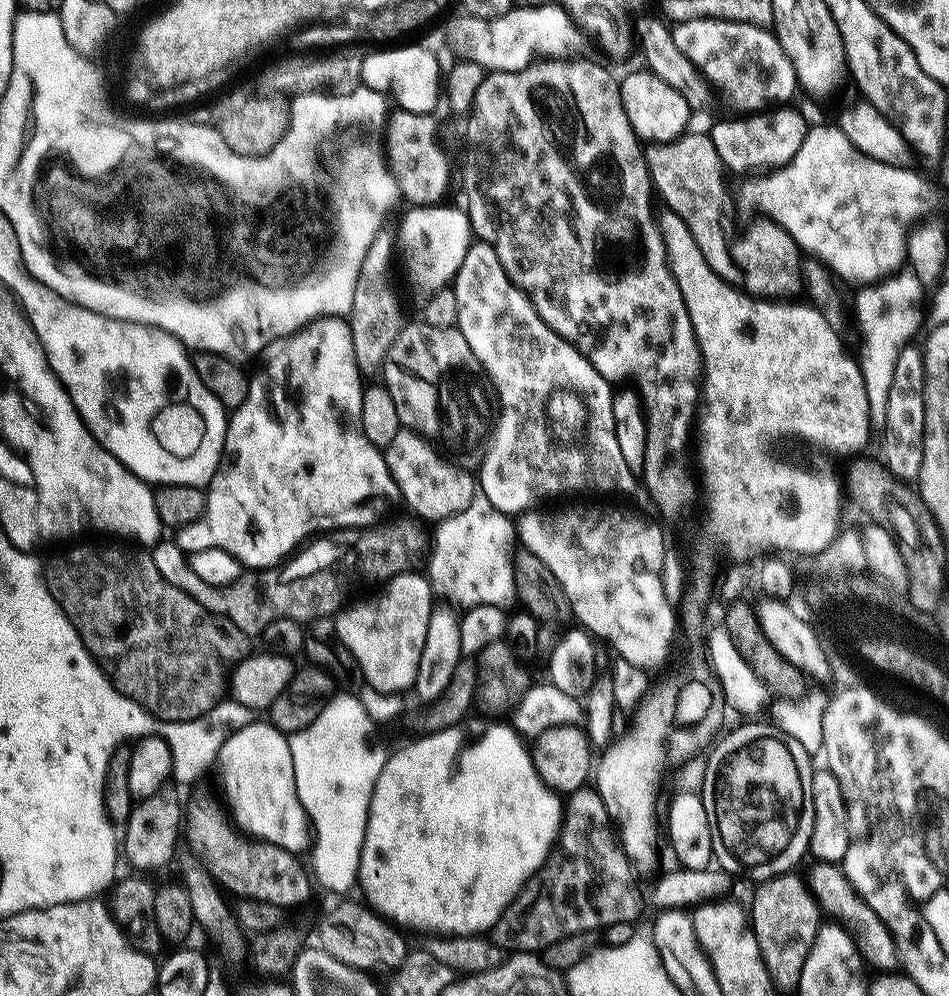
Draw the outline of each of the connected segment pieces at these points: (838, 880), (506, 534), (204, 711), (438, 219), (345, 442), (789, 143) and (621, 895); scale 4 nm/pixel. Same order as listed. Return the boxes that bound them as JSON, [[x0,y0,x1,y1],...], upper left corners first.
[[806,861,899,972],[426,494,518,610],[43,544,250,720],[398,206,473,302],[174,314,397,570],[710,106,810,172],[490,787,639,954]]

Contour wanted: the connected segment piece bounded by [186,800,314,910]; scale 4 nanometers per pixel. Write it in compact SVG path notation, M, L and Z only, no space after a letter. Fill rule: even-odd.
M196 800L189 808L187 805L186 840L192 843L197 858L201 860L199 863L213 880L221 887L228 886L239 897L270 902L281 910L302 903L311 894L314 884L309 869L300 865L301 857L269 840L253 838L243 831L236 832L237 825L233 824L220 813L218 805L208 800Z

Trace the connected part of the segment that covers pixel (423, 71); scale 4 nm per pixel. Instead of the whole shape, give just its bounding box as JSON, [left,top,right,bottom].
[361,46,442,115]

